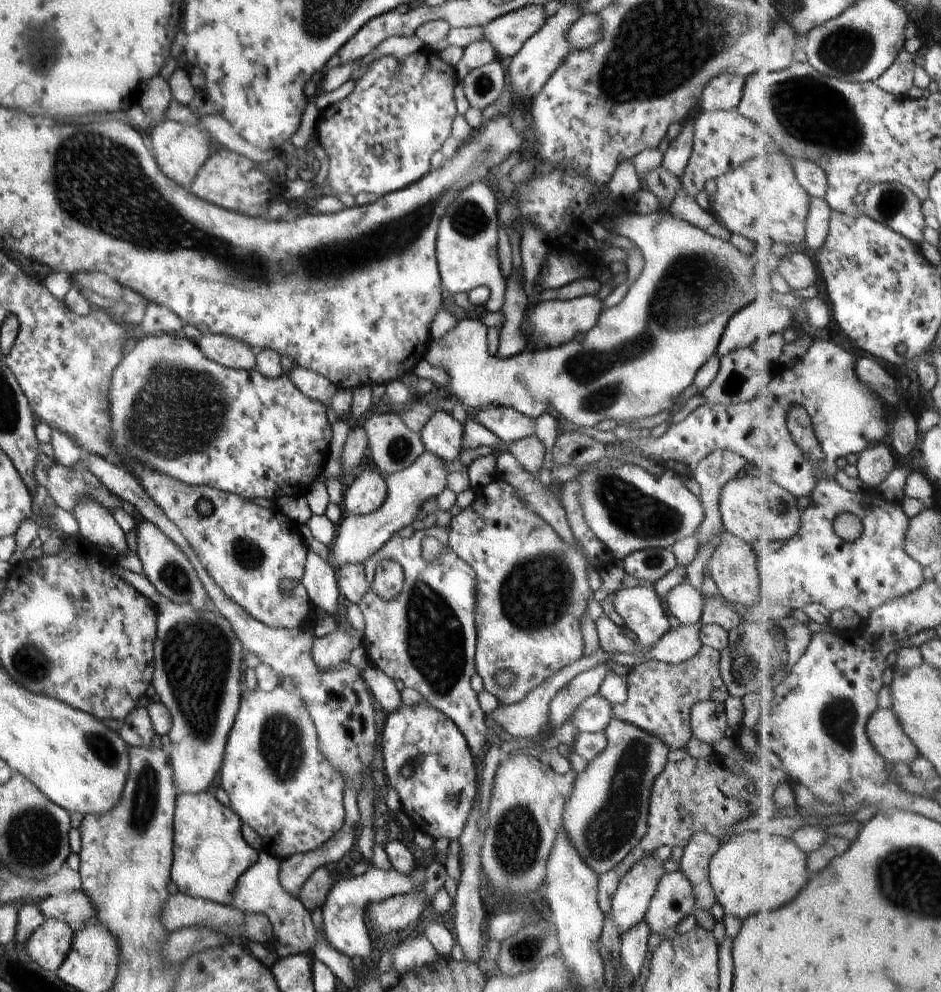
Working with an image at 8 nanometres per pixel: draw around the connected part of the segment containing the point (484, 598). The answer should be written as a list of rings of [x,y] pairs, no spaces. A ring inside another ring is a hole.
[[[495,476],[487,485],[473,487],[475,499],[451,518],[449,548],[476,573],[475,669],[483,680],[485,690],[494,694],[500,707],[520,702],[527,694],[549,679],[555,672],[583,657],[583,641],[580,621],[587,612],[593,590],[588,585],[588,572],[614,561],[611,550],[590,530],[584,518],[584,510],[578,494],[580,481],[572,479],[556,488],[566,520],[574,538],[574,546],[563,538],[537,514],[534,514],[513,492],[512,485]],[[500,671],[513,672],[510,686],[497,686],[495,676]]]

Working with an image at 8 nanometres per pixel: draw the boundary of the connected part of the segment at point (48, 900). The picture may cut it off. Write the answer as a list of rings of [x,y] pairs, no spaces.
[[[82,889],[72,891],[65,896],[47,896],[39,900],[36,906],[46,921],[54,919],[67,925],[84,922],[92,916],[97,916],[93,902]]]

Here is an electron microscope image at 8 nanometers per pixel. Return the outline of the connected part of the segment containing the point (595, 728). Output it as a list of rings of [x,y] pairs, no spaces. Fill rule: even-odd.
[[[598,693],[586,697],[576,707],[572,722],[580,733],[599,733],[613,719],[612,704]]]

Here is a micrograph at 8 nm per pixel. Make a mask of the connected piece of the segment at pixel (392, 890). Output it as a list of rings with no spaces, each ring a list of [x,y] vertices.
[[[416,864],[413,873],[403,875],[396,870],[383,871],[375,866],[368,866],[364,874],[359,877],[342,879],[331,888],[327,899],[319,912],[322,915],[320,932],[324,940],[334,950],[345,954],[347,957],[368,956],[372,952],[372,944],[368,928],[363,920],[365,907],[368,903],[380,902],[394,895],[409,895],[421,888],[425,881],[426,867]]]

